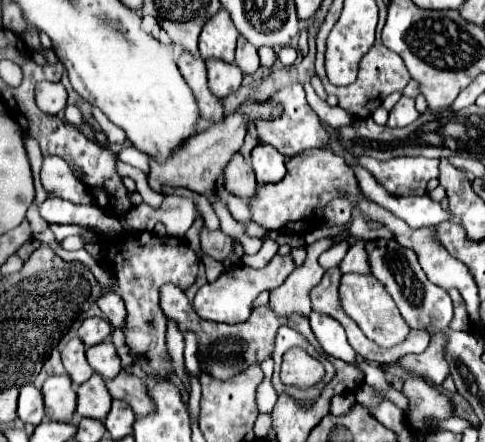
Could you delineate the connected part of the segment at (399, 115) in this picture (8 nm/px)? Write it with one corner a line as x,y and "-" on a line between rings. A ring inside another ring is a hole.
403,96
403,98
393,106
393,110
389,112
389,122
387,122
387,126
391,126
391,128
409,126
413,120
417,120
417,116
419,116
419,112
415,110
415,100

